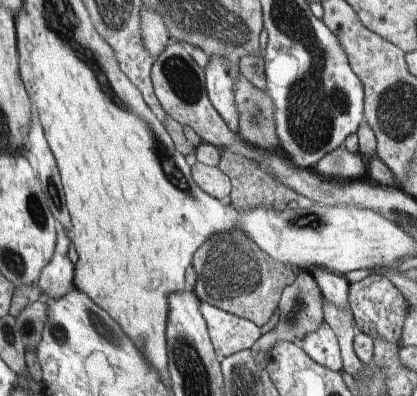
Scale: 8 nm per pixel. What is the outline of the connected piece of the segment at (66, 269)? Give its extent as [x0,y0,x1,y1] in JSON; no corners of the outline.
[38,231,76,301]

